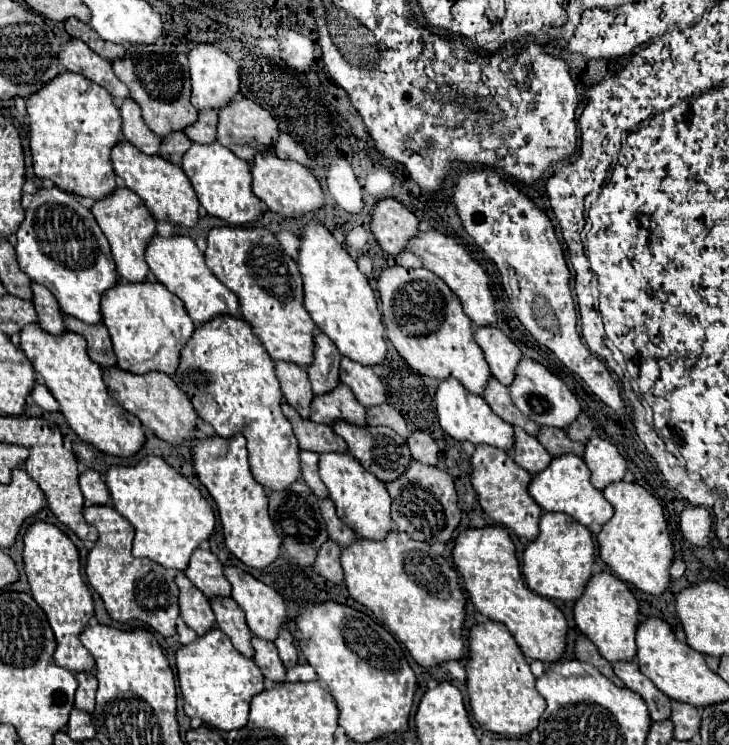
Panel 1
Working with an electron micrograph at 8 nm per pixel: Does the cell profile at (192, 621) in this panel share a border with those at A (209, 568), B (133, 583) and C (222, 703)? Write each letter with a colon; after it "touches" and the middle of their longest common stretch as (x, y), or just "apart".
A: touches (195, 585)
B: touches (178, 594)
C: touches (206, 630)

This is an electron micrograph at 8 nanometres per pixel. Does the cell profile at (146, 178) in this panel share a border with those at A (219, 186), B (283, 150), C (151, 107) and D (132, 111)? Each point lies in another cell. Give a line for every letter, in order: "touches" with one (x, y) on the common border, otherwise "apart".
A: touches (192, 185)
B: apart
C: apart
D: touches (138, 148)

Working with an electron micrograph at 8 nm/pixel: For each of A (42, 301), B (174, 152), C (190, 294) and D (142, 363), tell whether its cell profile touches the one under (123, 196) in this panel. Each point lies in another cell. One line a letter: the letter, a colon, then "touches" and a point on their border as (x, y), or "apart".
A: apart
B: apart
C: touches (145, 251)
D: touches (132, 282)

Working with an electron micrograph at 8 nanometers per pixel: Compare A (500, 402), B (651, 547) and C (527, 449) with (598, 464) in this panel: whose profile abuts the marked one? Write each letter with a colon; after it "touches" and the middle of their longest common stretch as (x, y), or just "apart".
A: apart
B: touches (611, 483)
C: apart

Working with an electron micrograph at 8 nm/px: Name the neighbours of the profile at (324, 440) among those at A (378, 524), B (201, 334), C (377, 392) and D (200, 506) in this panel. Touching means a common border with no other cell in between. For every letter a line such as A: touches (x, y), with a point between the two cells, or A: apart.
A: touches (333, 451)
B: touches (290, 425)
C: apart
D: apart

